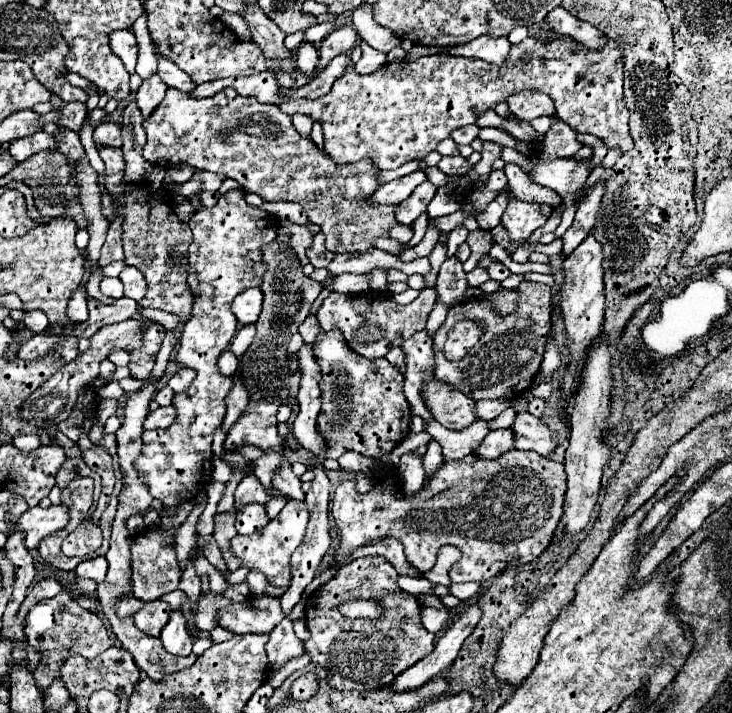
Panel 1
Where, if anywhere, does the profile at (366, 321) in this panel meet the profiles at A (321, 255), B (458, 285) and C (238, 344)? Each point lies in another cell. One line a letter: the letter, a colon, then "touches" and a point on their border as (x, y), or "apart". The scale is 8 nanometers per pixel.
A: apart
B: touches (435, 295)
C: apart

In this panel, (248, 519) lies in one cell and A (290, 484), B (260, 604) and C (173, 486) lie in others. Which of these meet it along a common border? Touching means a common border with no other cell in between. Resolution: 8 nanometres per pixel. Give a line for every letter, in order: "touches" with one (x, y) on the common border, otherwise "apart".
A: apart
B: apart
C: apart

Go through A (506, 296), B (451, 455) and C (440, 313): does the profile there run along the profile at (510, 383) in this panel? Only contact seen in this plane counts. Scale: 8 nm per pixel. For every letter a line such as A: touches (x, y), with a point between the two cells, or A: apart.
A: touches (503, 312)
B: apart
C: touches (443, 322)

